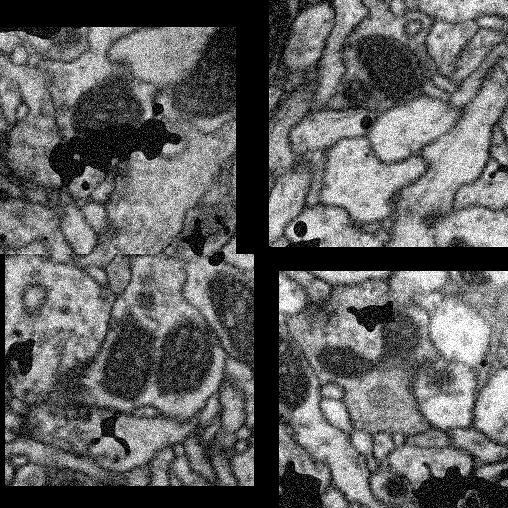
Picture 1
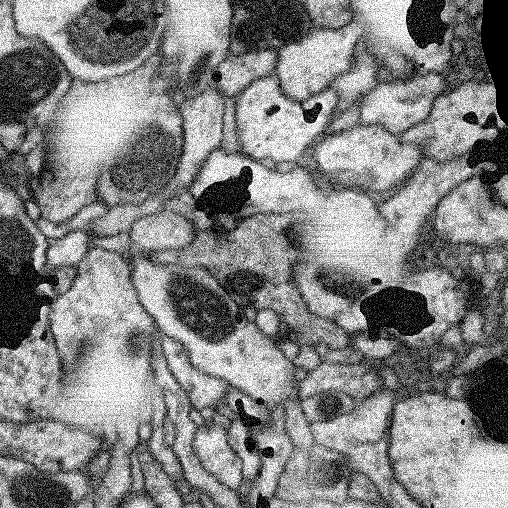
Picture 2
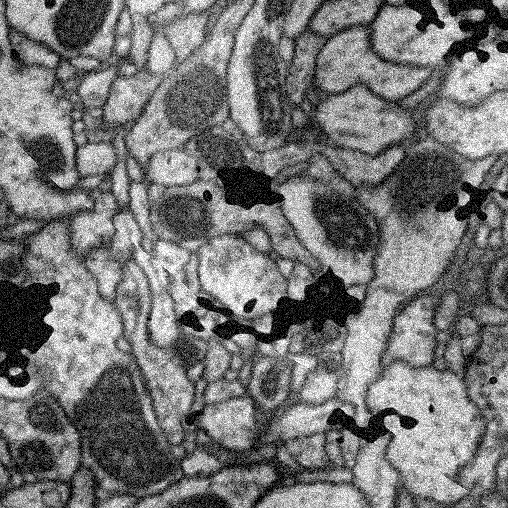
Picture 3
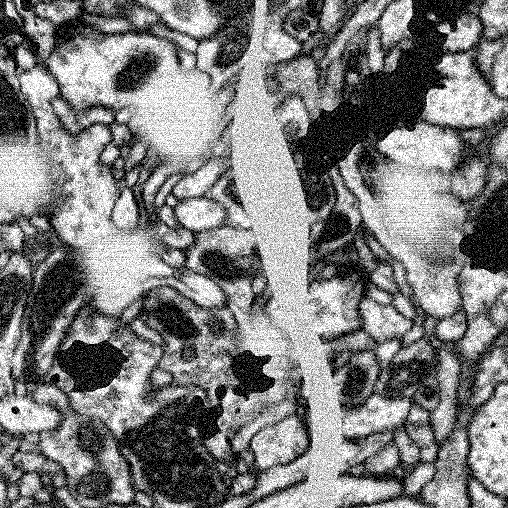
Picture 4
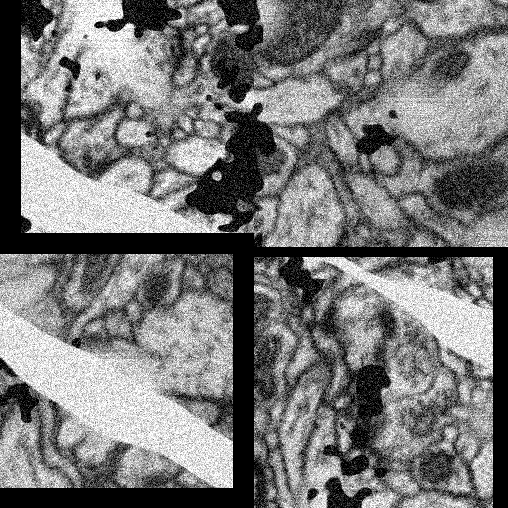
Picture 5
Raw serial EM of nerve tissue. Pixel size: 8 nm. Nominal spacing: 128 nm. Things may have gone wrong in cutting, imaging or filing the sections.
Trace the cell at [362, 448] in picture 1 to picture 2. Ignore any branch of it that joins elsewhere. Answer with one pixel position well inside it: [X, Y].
[291, 350]

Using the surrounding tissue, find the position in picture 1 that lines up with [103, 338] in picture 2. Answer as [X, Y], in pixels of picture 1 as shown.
[160, 344]

